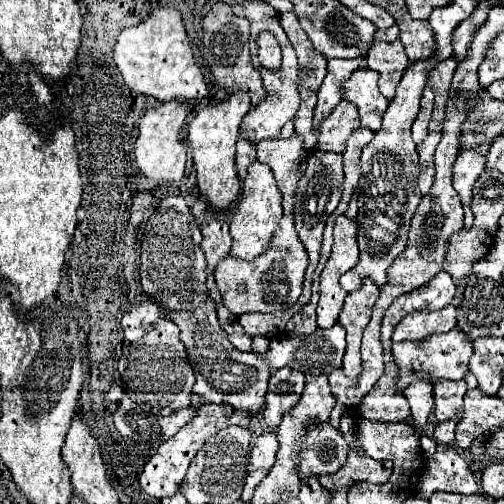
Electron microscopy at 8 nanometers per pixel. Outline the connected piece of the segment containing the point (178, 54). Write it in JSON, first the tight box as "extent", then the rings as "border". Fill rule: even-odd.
{"extent":[114,7,208,101],"border":[[[162,7],[154,9],[148,19],[136,27],[122,29],[114,47],[114,63],[118,65],[122,79],[132,91],[142,95],[152,95],[158,101],[174,99],[204,99],[208,97],[208,87],[202,81],[202,71],[194,63],[190,43],[186,39],[186,30],[182,17],[176,9]]]}

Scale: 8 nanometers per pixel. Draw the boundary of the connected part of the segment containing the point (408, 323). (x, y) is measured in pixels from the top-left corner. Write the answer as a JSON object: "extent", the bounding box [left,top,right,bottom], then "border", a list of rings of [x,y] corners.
{"extent":[392,305,456,341],"border":[[[448,305],[440,311],[412,311],[396,325],[392,341],[404,341],[404,339],[418,341],[424,339],[426,335],[446,333],[454,329],[454,325],[456,325],[454,305]]]}

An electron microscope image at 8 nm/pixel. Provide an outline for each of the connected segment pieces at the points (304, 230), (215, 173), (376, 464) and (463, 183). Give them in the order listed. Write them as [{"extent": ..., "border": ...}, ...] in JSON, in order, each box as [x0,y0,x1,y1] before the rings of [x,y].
[{"extent":[294,149,344,311],"border":[[[314,149],[308,157],[308,167],[306,173],[302,175],[302,179],[298,181],[296,187],[296,205],[294,205],[294,223],[296,223],[296,231],[308,251],[310,263],[306,269],[306,277],[304,277],[304,291],[298,299],[296,305],[298,311],[310,301],[312,295],[312,273],[316,269],[318,257],[320,257],[320,243],[322,243],[322,229],[324,223],[328,219],[328,215],[338,207],[340,195],[342,195],[342,183],[344,183],[344,173],[342,173],[342,155],[340,153],[326,153],[320,149]]]},{"extent":[188,91,252,211],"border":[[[236,91],[228,95],[224,101],[208,105],[206,109],[198,111],[194,119],[188,123],[188,141],[192,147],[194,167],[198,173],[198,189],[206,197],[206,201],[218,211],[230,207],[240,191],[240,179],[236,175],[236,161],[234,161],[236,155],[234,145],[238,141],[240,123],[246,111],[250,111],[250,107],[252,107],[250,97],[246,97],[242,91]]]},{"extent":[320,449,392,493],"border":[[[354,449],[348,451],[346,465],[338,469],[334,475],[320,477],[320,483],[326,489],[336,489],[338,493],[346,493],[350,483],[354,481],[368,481],[368,483],[386,483],[392,475],[392,463],[390,461],[374,461],[370,457],[354,455]]]},{"extent":[454,141,492,207],"border":[[[486,141],[476,147],[464,149],[454,163],[454,189],[456,189],[462,205],[466,205],[466,207],[470,203],[474,181],[486,169],[486,155],[488,155],[490,145],[492,145],[492,141]]]}]

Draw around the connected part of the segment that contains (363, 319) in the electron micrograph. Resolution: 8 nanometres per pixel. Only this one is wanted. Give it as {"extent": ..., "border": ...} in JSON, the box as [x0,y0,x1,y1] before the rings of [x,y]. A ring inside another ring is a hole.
{"extent":[338,279,380,377],"border":[[[366,279],[362,289],[354,291],[354,293],[348,293],[348,297],[346,297],[342,315],[338,319],[338,323],[346,329],[347,333],[346,355],[344,355],[346,375],[354,377],[362,369],[362,331],[364,331],[366,323],[370,321],[372,307],[374,307],[378,295],[380,295],[380,289],[374,287],[374,283],[370,283],[370,279]]]}

